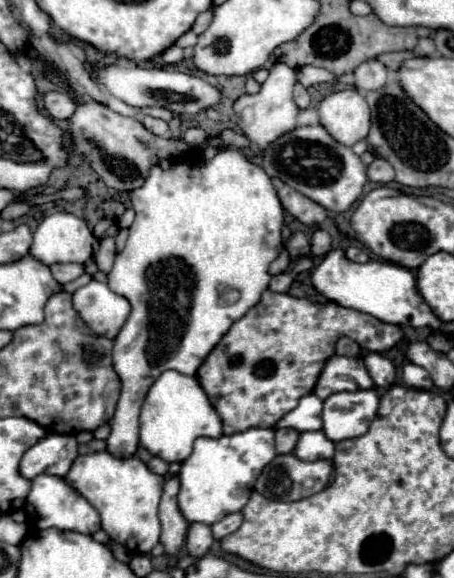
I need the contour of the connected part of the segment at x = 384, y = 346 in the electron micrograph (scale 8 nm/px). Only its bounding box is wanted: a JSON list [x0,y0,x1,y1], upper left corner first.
[197,290,403,436]

